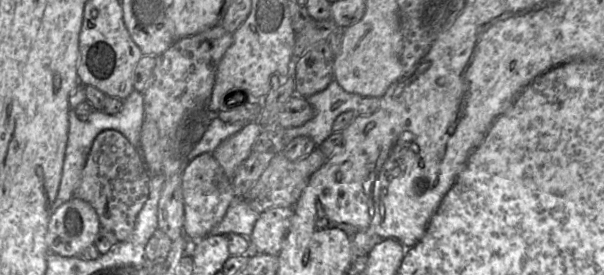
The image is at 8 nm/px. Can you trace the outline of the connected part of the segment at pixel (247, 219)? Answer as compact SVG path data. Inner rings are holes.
M243 198L235 199L223 219L211 230L209 235L235 233L249 238L260 214L251 209Z

